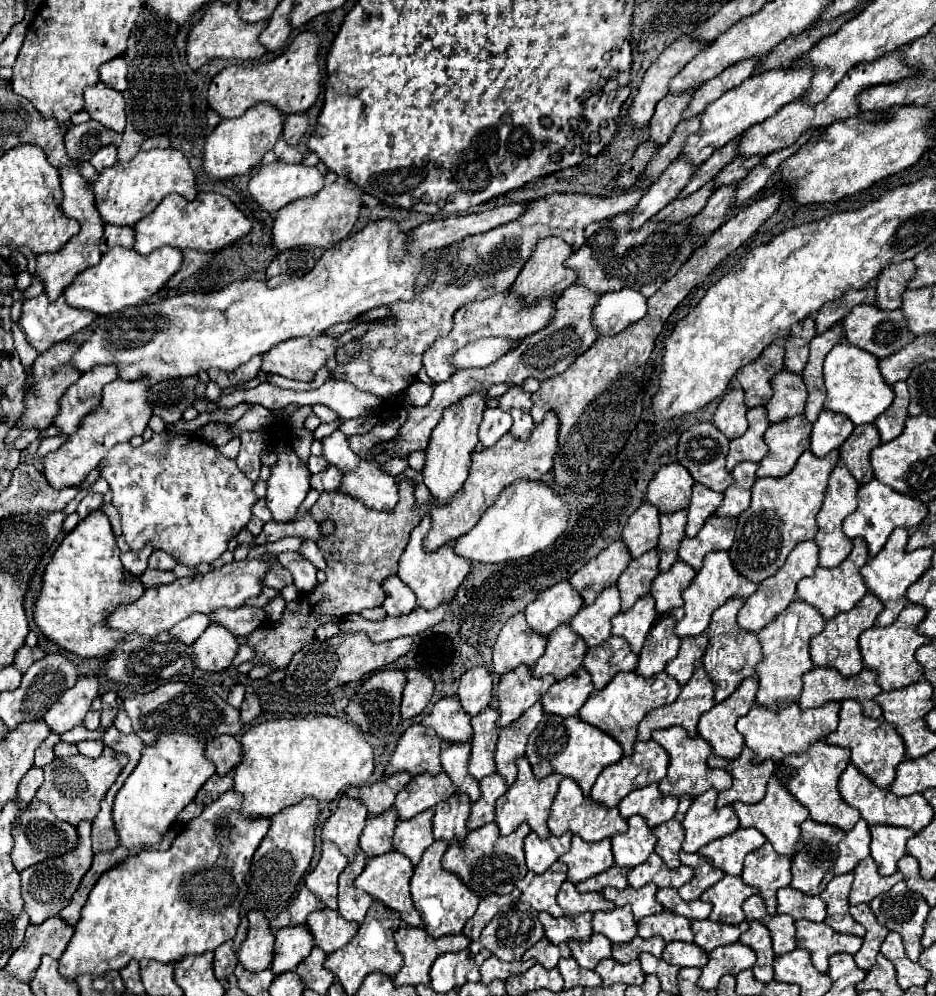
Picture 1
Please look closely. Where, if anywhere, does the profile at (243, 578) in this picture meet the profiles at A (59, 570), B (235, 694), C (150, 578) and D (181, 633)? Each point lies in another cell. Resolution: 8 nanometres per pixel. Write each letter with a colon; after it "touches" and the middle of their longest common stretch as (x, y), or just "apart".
A: touches (115, 608)
B: apart
C: touches (159, 585)
D: touches (187, 617)

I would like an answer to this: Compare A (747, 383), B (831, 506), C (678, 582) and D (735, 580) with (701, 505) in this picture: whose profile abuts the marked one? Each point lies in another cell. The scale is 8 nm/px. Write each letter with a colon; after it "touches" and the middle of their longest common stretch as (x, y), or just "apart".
A: apart
B: apart
C: apart
D: apart

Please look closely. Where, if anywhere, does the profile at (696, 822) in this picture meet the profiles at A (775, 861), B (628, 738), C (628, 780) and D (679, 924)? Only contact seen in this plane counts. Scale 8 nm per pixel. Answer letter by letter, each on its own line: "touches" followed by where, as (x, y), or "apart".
A: apart
B: apart
C: apart
D: apart

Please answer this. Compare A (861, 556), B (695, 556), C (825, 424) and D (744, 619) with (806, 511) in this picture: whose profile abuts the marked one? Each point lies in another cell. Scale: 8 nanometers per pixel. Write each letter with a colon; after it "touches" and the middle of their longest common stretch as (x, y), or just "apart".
A: apart
B: touches (734, 533)
C: touches (824, 455)
D: touches (785, 560)

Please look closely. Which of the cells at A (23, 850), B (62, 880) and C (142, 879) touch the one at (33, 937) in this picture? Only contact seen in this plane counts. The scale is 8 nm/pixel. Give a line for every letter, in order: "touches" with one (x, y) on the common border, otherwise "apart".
A: apart
B: touches (44, 921)
C: touches (67, 944)

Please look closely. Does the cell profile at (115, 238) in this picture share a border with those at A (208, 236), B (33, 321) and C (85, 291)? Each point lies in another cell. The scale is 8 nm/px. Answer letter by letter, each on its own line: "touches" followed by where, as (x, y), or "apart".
A: touches (134, 237)
B: apart
C: touches (117, 246)

